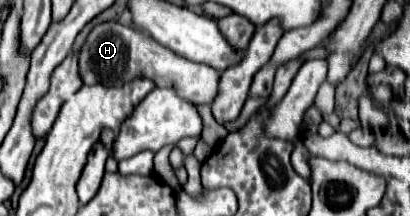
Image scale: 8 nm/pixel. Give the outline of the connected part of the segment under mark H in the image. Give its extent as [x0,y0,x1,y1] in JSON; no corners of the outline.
[79,22,219,104]

